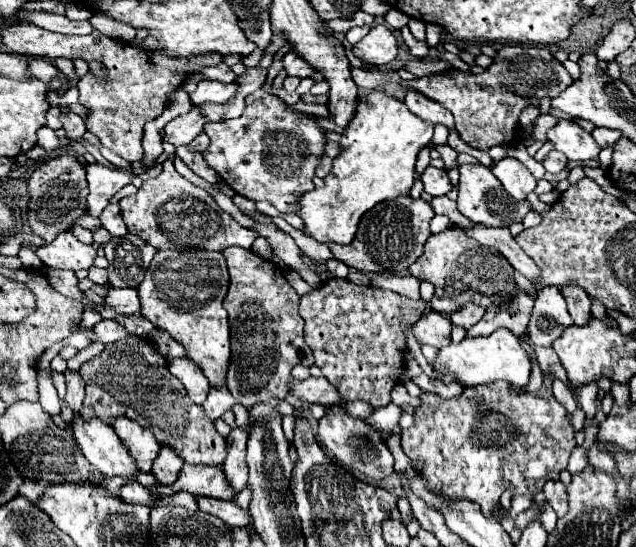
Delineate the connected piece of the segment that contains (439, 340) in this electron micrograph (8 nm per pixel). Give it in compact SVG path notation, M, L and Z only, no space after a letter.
M431 311L429 315L421 317L413 325L413 333L415 333L419 343L427 343L427 345L433 345L433 347L441 349L441 347L451 343L451 327L453 325L447 317Z

